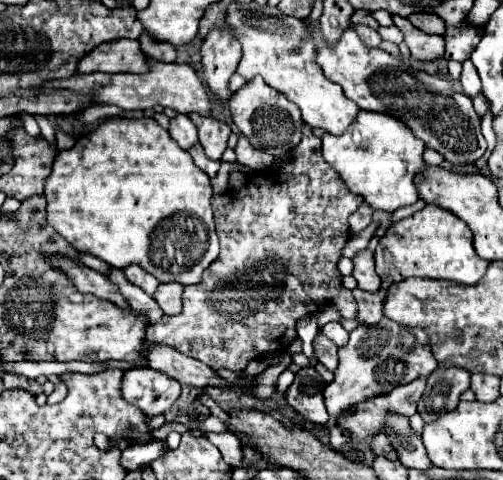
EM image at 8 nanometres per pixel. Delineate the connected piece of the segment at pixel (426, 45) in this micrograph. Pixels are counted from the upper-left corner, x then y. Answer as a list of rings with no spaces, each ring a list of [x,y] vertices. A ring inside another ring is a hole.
[[[393,16],[393,24],[403,32],[405,44],[411,50],[411,56],[415,60],[435,60],[443,56],[445,50],[445,40],[435,34],[425,34],[417,30],[407,18],[403,16]]]

